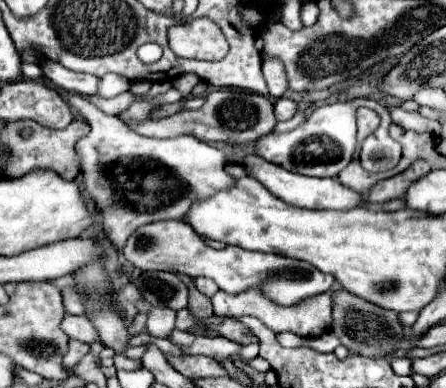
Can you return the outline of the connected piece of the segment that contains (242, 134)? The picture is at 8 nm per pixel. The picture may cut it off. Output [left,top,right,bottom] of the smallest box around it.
[124,91,276,145]

